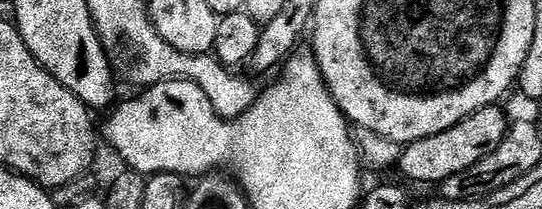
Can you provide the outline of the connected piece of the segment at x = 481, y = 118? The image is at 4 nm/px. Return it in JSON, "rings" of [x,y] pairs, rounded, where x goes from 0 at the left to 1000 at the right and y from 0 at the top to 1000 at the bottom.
{"rings":[[[911,493],[876,531],[862,569],[839,589],[839,608],[825,608],[825,627],[810,627],[810,646],[788,646],[788,665],[773,665],[766,684],[745,699],[740,718],[736,813],[755,866],[771,866],[777,885],[812,890],[815,866],[832,856],[832,837],[847,837],[862,818],[862,799],[876,799],[891,742],[906,742],[921,684],[935,646],[943,579],[932,565],[923,498]]]}

